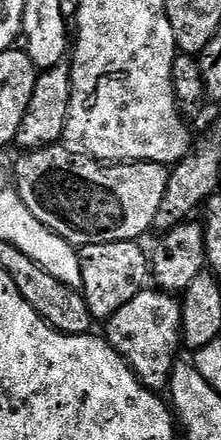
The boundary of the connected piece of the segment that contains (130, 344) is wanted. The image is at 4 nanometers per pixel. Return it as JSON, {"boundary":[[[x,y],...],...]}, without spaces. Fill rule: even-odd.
{"boundary":[[[143,288],[120,312],[105,319],[104,337],[110,347],[126,361],[138,375],[142,385],[155,392],[169,387],[170,373],[179,361],[178,349],[183,349],[182,303],[175,295],[157,288]]]}

